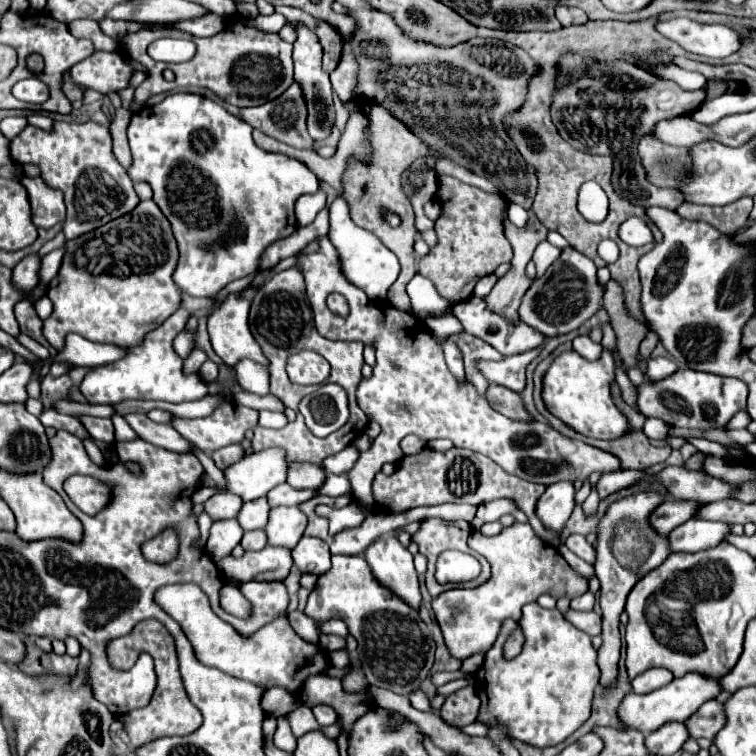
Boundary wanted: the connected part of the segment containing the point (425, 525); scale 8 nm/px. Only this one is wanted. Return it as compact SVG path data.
M427 518L421 522L419 532L415 534L415 542L419 544L419 552L427 556L429 568L425 572L425 582L429 594L435 598L447 588L455 588L455 584L439 584L433 576L435 560L445 550L461 550L469 552L467 536L471 534L471 526L467 522L445 522L437 518Z

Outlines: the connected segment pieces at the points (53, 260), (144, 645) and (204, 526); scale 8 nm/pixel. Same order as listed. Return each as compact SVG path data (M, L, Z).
M59 248L59 250L49 252L49 254L43 258L41 272L39 272L43 284L49 284L49 280L51 280L53 276L57 276L59 266L61 266L61 260L63 260L63 254L65 254L65 248Z
M151 618L151 620L139 622L129 636L115 638L115 640L111 640L111 644L107 644L109 660L119 670L127 670L127 664L135 664L135 660L137 660L137 656L141 652L149 652L153 656L153 660L155 660L157 690L155 690L149 706L145 706L141 710L133 710L133 712L123 716L125 728L127 728L129 738L131 738L131 746L139 748L139 746L145 746L147 742L151 742L155 738L187 736L187 734L195 732L195 728L199 728L199 724L203 724L203 718L201 718L201 712L191 704L191 700L189 700L189 696L185 692L181 674L179 674L175 638L171 636L171 632L159 620Z
M203 512L198 516L197 523L201 534L199 544L201 544L201 546L204 546L208 540L209 529L211 528L213 521L208 514Z

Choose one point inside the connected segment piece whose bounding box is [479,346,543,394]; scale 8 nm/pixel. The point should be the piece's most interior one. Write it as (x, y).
(510, 372)

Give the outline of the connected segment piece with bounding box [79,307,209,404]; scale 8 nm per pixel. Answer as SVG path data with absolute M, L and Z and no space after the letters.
M180 307L171 318L167 318L159 328L151 330L139 344L129 346L125 358L91 368L79 390L91 404L115 404L123 400L165 400L165 402L191 402L207 396L207 384L199 378L199 374L183 372L183 358L179 358L173 350L173 338L185 328L187 318L191 314Z

